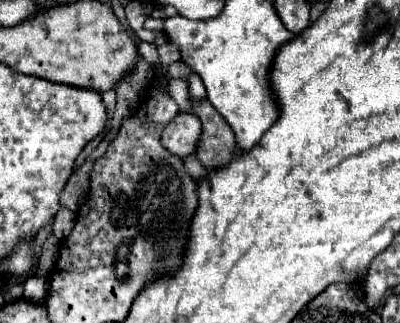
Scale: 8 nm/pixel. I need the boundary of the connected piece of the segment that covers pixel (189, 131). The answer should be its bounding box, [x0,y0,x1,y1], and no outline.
[161,113,201,159]

